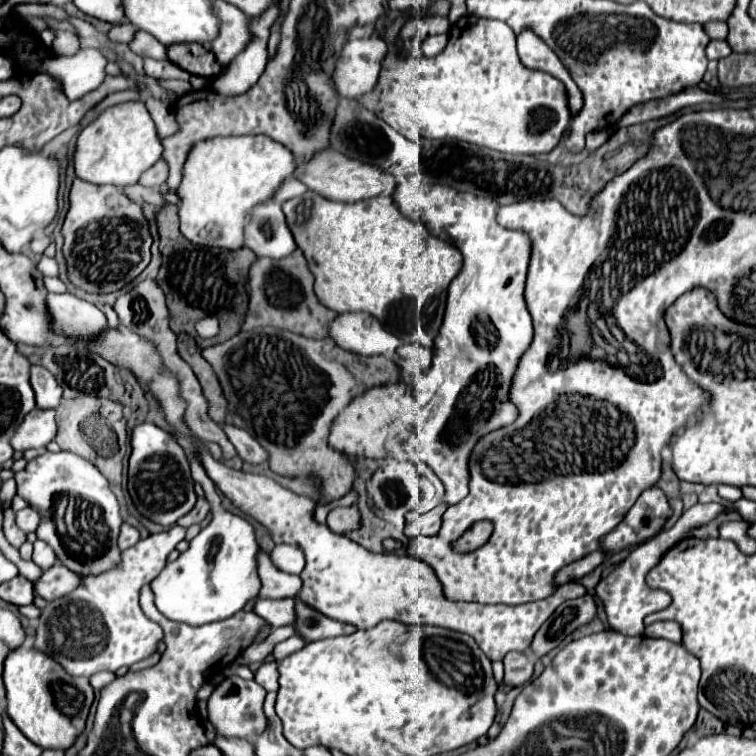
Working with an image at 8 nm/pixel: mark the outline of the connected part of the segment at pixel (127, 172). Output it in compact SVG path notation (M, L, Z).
M126 101L104 109L88 127L82 129L74 151L76 177L96 185L134 185L140 175L162 157L162 143L158 139L154 121L150 119L142 101Z

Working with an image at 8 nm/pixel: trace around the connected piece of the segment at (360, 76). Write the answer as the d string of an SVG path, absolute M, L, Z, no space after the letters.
M380 35L348 41L338 55L336 71L332 75L336 93L340 97L358 99L358 95L374 89L386 51L388 47Z

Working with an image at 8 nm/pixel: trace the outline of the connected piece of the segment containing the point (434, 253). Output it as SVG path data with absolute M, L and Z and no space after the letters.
M306 191L304 195L286 201L282 209L294 241L302 249L308 261L308 269L314 275L314 293L322 305L334 309L336 313L366 311L376 317L386 331L400 337L402 341L408 341L412 333L414 341L418 343L424 343L422 339L416 339L418 335L430 339L436 337L444 317L448 283L462 267L462 253L454 245L430 235L422 221L414 221L402 215L392 197L384 195L356 203L336 203L320 197L314 191Z

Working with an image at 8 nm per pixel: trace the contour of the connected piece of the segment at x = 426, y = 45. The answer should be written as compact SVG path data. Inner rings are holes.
M436 35L436 37L426 37L426 41L422 41L422 53L424 57L434 57L438 55L448 43L448 35Z

